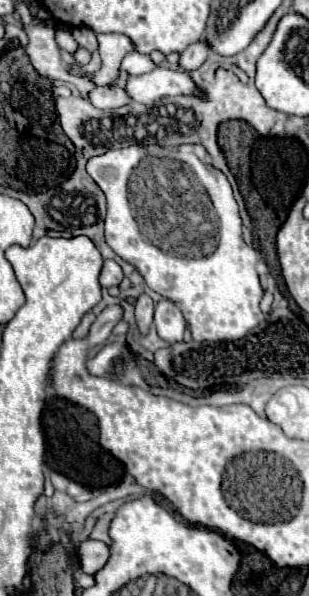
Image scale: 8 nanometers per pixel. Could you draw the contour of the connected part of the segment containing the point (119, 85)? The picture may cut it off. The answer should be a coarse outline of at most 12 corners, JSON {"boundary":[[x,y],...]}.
{"boundary":[[120,76],[108,87],[94,87],[88,101],[96,109],[116,109],[130,103],[128,77]]}

